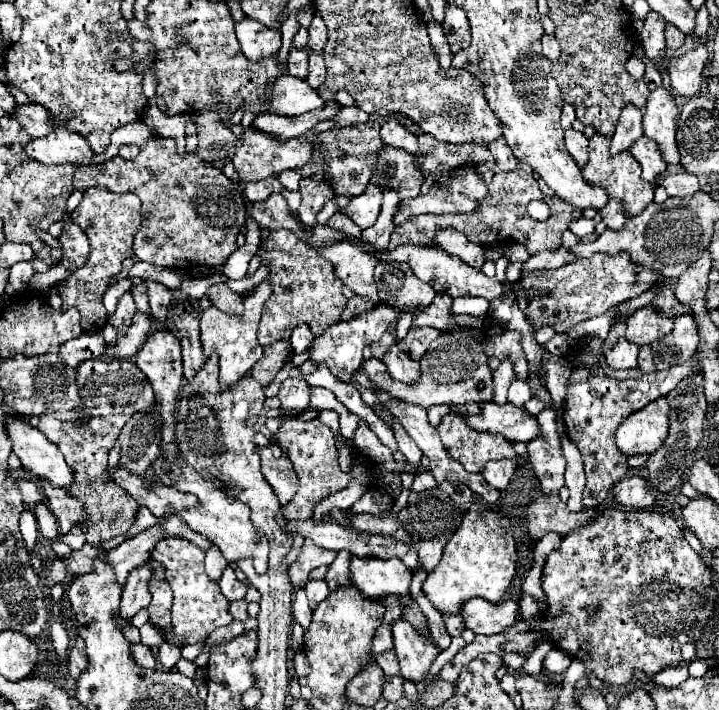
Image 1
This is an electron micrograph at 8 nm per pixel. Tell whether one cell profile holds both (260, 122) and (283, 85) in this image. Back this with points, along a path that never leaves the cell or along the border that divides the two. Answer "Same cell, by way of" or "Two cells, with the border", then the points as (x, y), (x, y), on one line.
Two cells, with the border (265, 113), (294, 117), (299, 116), (300, 114), (305, 114), (306, 112), (311, 112), (312, 110), (318, 108), (323, 108), (325, 106), (325, 101)

